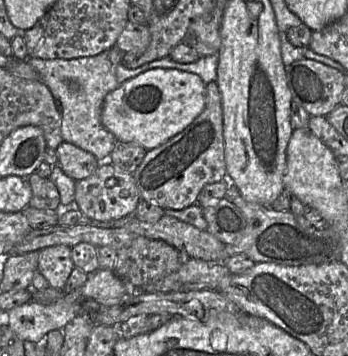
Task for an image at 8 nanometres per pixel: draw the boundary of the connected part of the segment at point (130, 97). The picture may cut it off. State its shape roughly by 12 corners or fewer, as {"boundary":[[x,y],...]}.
{"boundary":[[154,68],[119,84],[101,122],[154,149],[206,104],[195,73]]}

